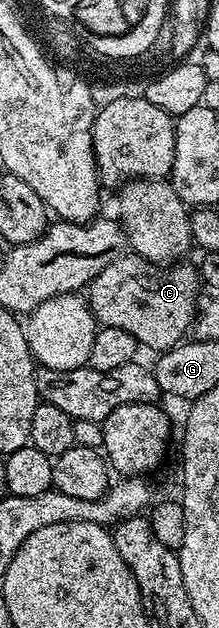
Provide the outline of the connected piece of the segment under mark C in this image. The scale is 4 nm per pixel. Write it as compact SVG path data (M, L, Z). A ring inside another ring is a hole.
M135 253L119 255L88 284L88 308L100 327L126 329L141 348L149 347L152 353L169 351L191 332L198 314L196 294L202 291L202 280L197 268L186 264L161 265Z

